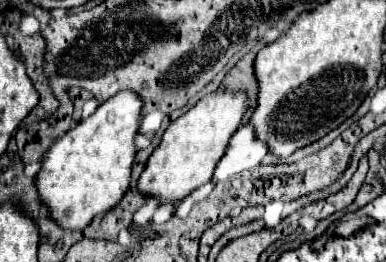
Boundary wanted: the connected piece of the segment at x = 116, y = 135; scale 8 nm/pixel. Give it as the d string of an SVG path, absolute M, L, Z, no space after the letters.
M122 91L114 95L110 101L102 103L90 117L82 119L74 129L56 139L52 147L42 157L42 167L36 175L36 189L40 195L40 203L50 211L50 219L54 219L62 229L84 229L92 221L92 217L110 211L124 197L130 185L130 169L136 155L134 137L138 133L142 101L138 101L136 93Z

